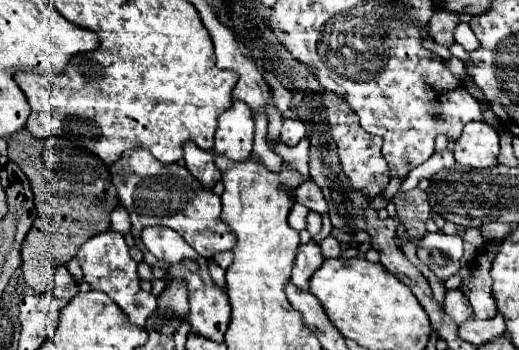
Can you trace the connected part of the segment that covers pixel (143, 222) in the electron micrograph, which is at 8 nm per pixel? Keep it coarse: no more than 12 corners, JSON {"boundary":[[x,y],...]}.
{"boundary":[[131,148],[109,168],[131,234],[165,226],[203,258],[233,250],[221,198]]}

